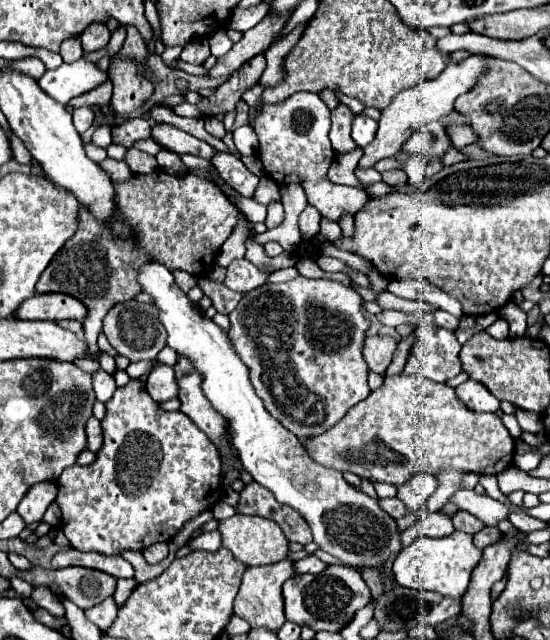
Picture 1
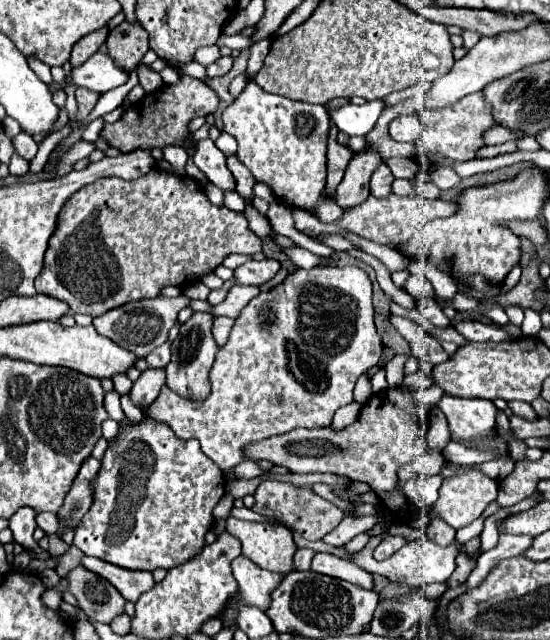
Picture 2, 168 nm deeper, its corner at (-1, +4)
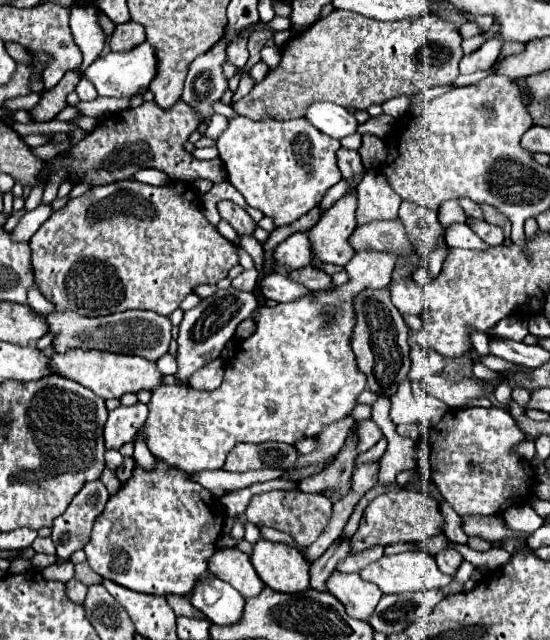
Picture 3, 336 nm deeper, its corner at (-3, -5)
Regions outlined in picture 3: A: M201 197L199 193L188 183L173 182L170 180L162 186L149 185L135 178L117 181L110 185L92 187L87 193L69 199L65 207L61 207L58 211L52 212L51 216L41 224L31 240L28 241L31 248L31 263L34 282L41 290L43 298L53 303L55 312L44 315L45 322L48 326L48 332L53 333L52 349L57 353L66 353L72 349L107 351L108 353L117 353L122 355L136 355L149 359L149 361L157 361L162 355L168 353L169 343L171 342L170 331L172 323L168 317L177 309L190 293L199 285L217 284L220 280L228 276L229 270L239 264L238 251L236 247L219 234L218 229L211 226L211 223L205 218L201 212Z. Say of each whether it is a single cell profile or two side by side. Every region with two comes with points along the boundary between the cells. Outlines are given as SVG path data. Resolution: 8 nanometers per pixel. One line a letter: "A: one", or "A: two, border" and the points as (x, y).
A: two, border (56, 310), (72, 309), (85, 316), (100, 316), (127, 309), (149, 309), (167, 316)

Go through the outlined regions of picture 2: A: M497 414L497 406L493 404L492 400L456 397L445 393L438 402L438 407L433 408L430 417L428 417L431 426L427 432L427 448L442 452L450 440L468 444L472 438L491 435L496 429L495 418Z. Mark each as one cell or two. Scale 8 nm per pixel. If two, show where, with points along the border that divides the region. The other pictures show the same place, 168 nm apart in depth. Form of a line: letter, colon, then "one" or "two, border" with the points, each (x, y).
A: two, border (438, 406), (446, 418), (450, 439)

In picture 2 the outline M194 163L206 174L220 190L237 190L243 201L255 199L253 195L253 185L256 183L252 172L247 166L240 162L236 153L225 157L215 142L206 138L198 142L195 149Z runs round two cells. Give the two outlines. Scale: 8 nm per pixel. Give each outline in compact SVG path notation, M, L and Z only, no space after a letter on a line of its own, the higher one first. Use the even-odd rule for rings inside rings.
M206 138L198 142L195 149L194 163L206 174L220 190L233 190L236 188L236 181L228 169L225 153L221 152L215 142Z
M236 153L226 157L226 163L236 181L236 188L234 189L241 195L243 201L255 199L253 195L253 185L256 183L256 180L252 177L252 172L247 169L247 166L245 166L243 162L240 162L240 158Z

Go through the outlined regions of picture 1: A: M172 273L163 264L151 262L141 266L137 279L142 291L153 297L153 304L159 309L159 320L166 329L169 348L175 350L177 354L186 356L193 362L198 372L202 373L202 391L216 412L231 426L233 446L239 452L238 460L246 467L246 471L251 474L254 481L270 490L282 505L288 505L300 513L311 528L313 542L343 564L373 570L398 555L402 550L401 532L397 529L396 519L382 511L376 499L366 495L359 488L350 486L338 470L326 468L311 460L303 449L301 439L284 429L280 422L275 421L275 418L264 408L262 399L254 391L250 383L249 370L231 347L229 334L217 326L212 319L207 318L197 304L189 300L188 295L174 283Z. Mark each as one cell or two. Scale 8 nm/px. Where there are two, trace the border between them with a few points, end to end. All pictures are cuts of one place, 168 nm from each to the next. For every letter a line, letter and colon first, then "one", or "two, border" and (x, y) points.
A: one

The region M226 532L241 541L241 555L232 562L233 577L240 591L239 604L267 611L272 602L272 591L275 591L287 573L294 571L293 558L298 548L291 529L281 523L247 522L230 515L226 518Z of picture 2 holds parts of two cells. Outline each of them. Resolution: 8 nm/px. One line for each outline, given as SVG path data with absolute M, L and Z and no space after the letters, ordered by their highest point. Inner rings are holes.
M230 515L226 518L226 532L241 541L241 555L259 568L286 575L294 571L293 558L298 548L295 546L291 529L286 528L286 525L271 522L247 522Z
M242 555L233 560L232 573L240 591L239 604L264 611L270 607L272 591L275 591L275 587L279 586L286 575L259 568Z

